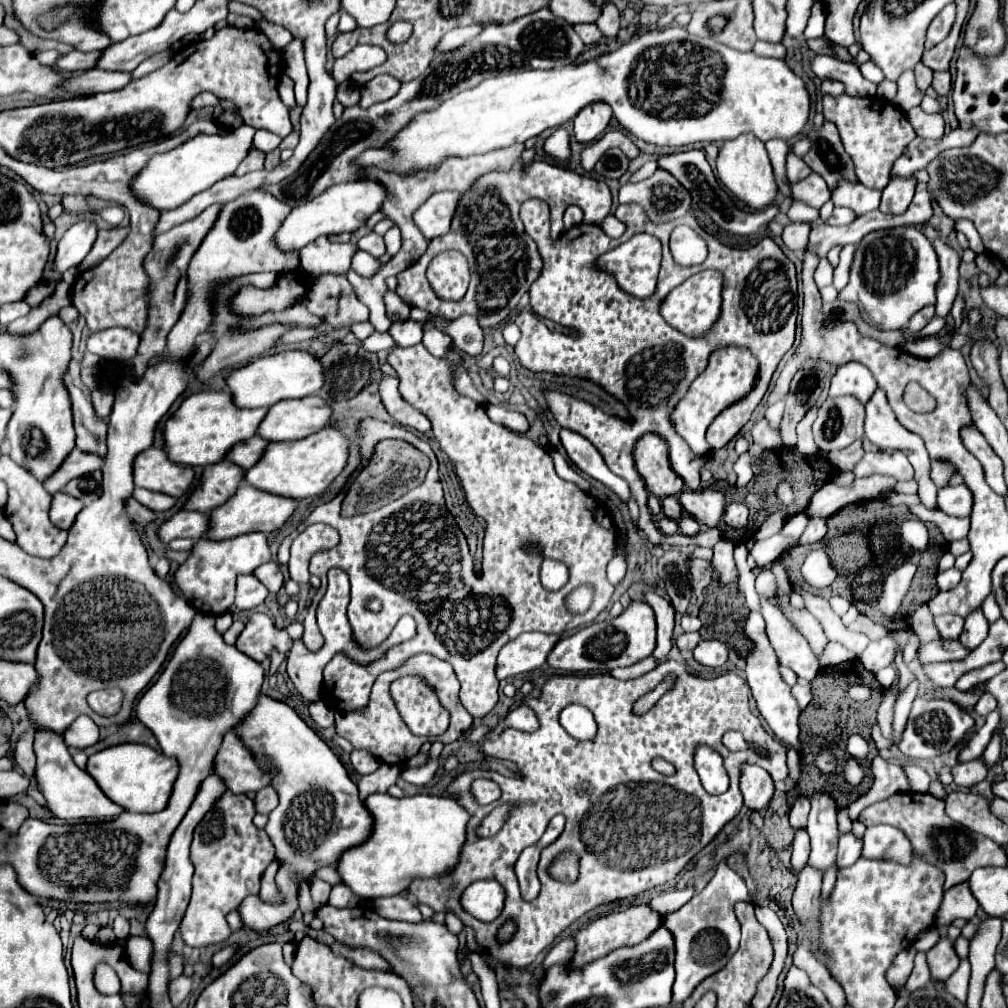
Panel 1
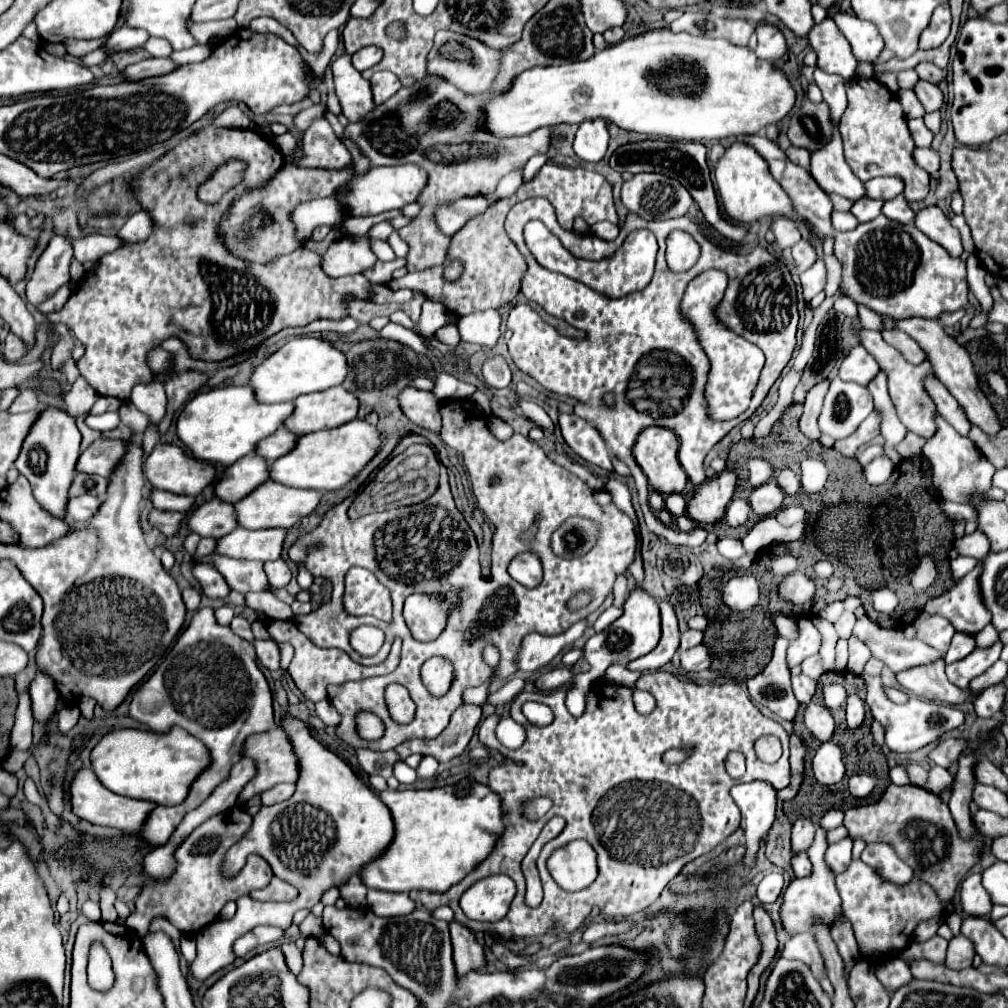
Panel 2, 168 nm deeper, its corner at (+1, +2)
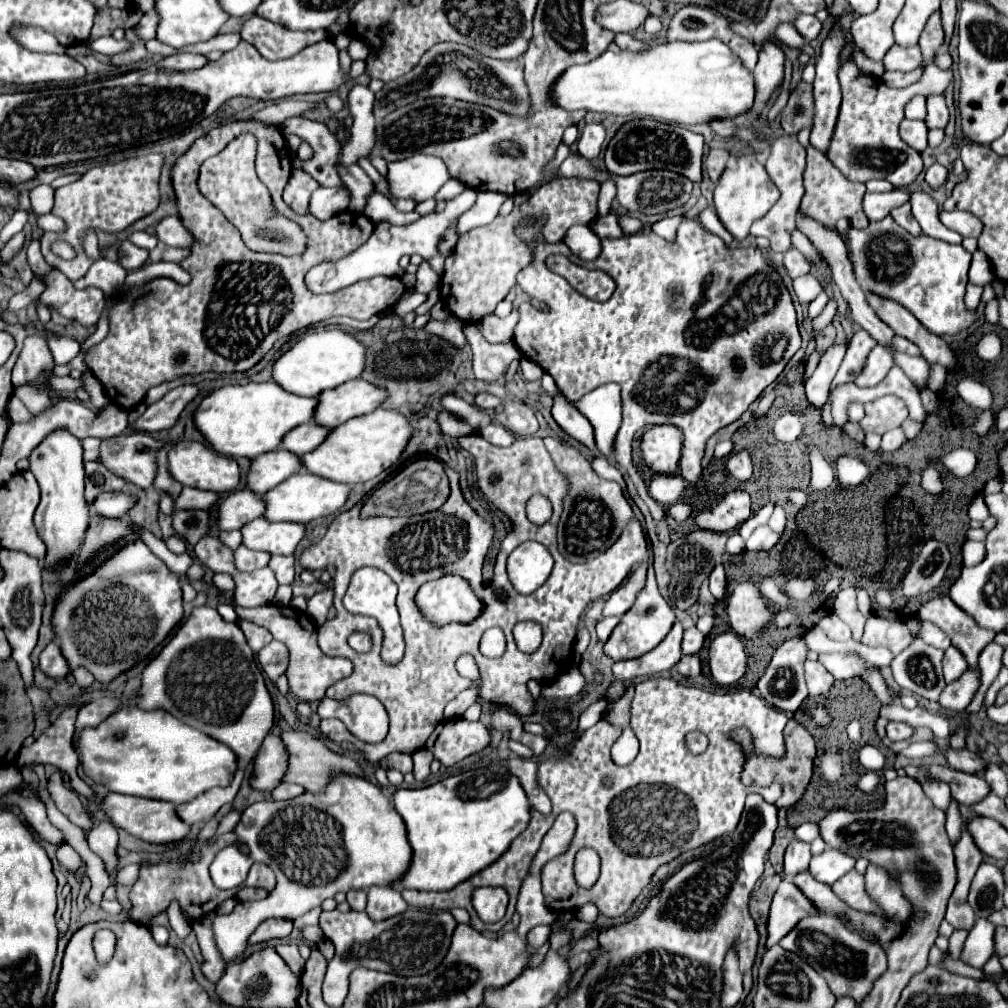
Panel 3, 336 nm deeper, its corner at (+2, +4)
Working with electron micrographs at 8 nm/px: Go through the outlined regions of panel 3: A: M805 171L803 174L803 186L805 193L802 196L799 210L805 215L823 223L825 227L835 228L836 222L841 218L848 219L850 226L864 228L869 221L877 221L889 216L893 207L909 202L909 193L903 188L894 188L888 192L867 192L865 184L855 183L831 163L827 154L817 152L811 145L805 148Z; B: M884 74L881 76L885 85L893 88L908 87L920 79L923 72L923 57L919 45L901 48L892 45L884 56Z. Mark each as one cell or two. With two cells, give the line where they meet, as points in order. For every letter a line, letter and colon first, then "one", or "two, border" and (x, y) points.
A: two, border (867, 192), (862, 198), (862, 210), (869, 220)
B: two, border (921, 67), (908, 71), (885, 70)

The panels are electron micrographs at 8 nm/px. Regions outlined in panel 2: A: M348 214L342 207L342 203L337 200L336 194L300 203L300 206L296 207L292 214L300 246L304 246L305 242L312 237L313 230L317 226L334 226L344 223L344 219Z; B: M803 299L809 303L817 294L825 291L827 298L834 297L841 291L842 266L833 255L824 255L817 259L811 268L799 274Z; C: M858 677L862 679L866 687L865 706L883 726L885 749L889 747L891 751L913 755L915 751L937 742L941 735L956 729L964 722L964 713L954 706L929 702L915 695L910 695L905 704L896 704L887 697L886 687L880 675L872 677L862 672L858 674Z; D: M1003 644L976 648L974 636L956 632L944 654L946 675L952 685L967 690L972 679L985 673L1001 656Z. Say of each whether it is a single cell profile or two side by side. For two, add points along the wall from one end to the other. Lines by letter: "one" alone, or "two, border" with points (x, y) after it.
A: one
B: two, border (823, 258), (822, 261), (825, 266), (824, 290)
C: one
D: two, border (976, 648), (964, 658), (960, 658), (946, 666)

